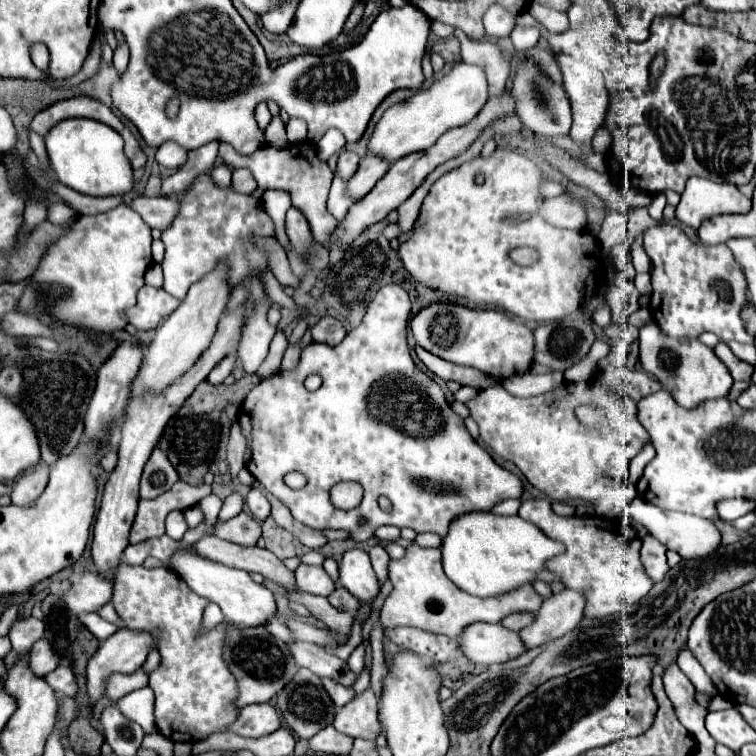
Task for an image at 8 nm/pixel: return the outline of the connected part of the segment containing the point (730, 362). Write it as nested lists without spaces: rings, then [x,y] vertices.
[[[719,342],[715,346],[715,354],[719,356],[719,360],[727,366],[729,374],[733,376],[733,380],[745,380],[745,378],[751,378],[751,366],[749,364],[743,364],[733,352],[731,348],[725,344],[725,342]]]

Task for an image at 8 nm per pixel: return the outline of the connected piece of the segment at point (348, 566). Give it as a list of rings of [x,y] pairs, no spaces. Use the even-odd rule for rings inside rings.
[[[347,550],[339,562],[339,582],[355,594],[359,602],[371,602],[379,594],[379,580],[371,566],[369,554],[363,550]]]

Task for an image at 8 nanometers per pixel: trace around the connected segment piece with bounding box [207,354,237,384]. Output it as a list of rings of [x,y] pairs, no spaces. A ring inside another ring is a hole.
[[[227,354],[227,358],[223,358],[223,360],[211,370],[211,374],[207,376],[207,380],[213,382],[213,384],[221,384],[221,382],[231,374],[233,364],[235,364],[235,358],[237,358],[237,354]]]

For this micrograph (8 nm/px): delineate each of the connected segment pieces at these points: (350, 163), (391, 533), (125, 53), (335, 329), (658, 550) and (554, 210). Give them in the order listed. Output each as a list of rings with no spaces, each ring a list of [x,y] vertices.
[[[343,152],[341,156],[339,156],[339,162],[337,162],[337,172],[339,172],[339,176],[343,178],[343,180],[347,180],[347,178],[351,178],[351,174],[355,174],[355,170],[357,170],[357,166],[359,166],[359,156],[355,154],[355,152]]]
[[[379,526],[375,530],[375,538],[379,538],[381,542],[393,542],[399,538],[399,528],[397,526]]]
[[[125,42],[117,46],[115,56],[113,56],[113,64],[115,64],[117,74],[121,76],[121,74],[125,72],[125,68],[127,68],[127,64],[129,64],[129,48],[127,48],[127,44],[125,44]]]
[[[321,318],[319,324],[311,330],[313,332],[313,340],[315,342],[321,342],[321,344],[329,344],[329,346],[337,346],[345,334],[343,334],[343,324],[335,318]]]
[[[645,536],[645,538],[643,538],[641,560],[643,560],[645,572],[647,572],[655,582],[661,582],[663,576],[667,574],[667,570],[669,570],[665,552],[667,552],[667,548],[665,548],[661,542],[657,542],[653,536]]]
[[[567,194],[543,200],[537,214],[555,228],[581,230],[585,226],[585,208]]]

